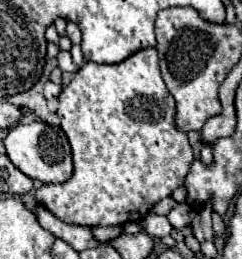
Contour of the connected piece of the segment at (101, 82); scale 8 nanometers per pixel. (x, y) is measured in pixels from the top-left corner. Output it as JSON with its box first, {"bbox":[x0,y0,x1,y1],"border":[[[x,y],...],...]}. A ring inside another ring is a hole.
{"bbox":[35,48,193,228],"border":[[[155,48],[139,50],[119,64],[85,62],[63,88],[57,116],[71,144],[75,172],[63,184],[45,184],[37,190],[35,198],[43,208],[67,224],[93,228],[143,220],[161,198],[171,196],[171,192],[183,184],[191,168],[193,150],[187,134],[175,128],[175,100],[161,78]]]}

